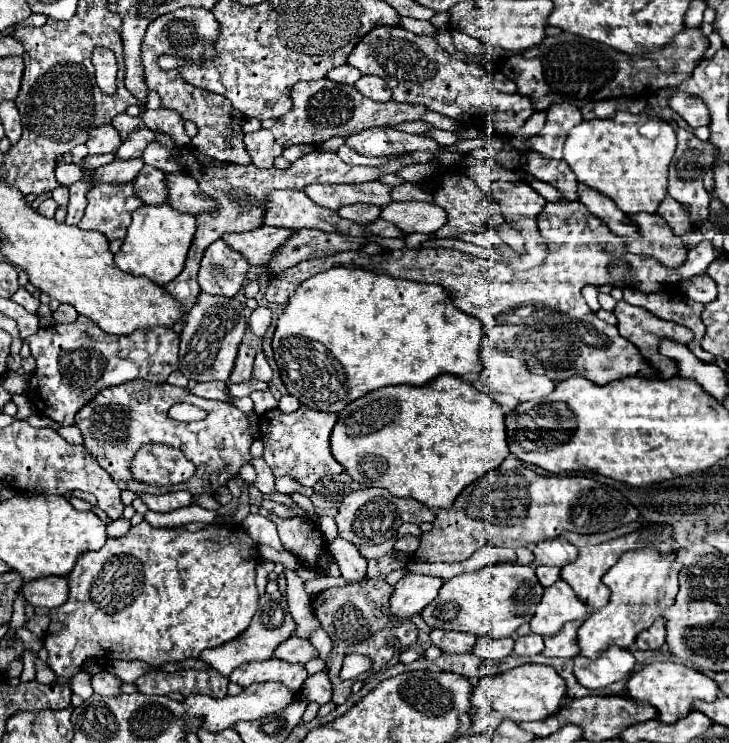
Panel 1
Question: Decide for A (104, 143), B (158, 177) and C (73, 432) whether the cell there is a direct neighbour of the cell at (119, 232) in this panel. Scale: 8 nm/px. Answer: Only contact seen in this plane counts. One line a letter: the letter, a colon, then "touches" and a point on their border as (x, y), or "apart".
A: apart
B: touches (136, 194)
C: apart

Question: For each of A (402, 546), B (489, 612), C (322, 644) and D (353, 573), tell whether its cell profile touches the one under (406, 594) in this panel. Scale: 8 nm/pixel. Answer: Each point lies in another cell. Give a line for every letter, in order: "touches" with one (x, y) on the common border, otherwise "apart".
A: apart
B: touches (433, 599)
C: apart
D: apart

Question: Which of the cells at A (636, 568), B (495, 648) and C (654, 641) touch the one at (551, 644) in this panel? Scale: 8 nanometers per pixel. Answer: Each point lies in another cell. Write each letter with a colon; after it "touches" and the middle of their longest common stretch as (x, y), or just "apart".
A: touches (577, 636)
B: apart
C: apart

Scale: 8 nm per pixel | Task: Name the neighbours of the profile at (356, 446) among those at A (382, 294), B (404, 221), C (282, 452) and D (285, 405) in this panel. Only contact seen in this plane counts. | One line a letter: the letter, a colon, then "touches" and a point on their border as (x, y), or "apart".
A: touches (403, 384)
B: apart
C: touches (330, 448)
D: apart

